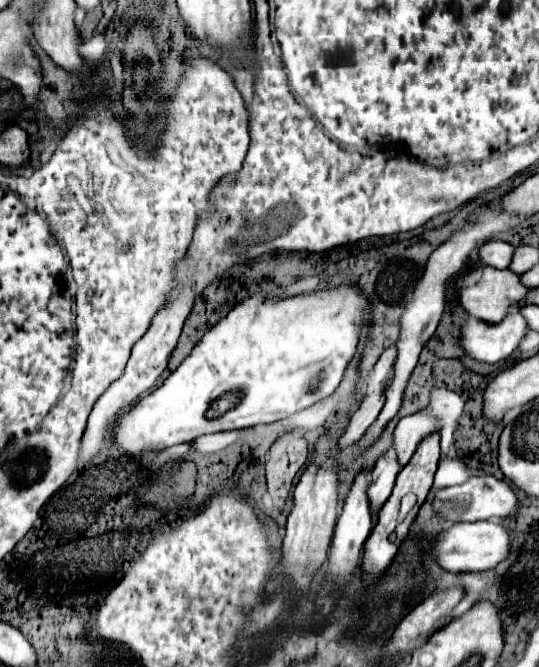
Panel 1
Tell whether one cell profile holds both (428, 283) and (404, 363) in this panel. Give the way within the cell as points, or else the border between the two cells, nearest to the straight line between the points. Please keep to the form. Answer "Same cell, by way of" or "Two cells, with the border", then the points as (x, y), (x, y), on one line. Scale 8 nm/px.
Same cell, by way of (416, 323)

